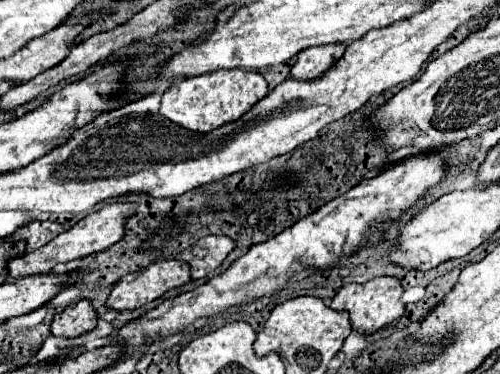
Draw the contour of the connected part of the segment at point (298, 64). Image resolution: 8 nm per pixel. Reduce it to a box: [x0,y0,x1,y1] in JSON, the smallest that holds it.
[291,45,345,81]

